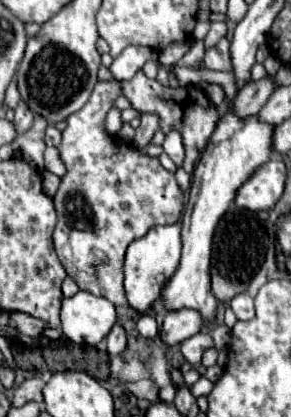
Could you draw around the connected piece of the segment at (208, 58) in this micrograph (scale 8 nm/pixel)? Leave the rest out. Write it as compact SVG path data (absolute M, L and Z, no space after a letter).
M221 39L213 49L205 53L205 67L213 71L231 71L231 57L229 57L229 41Z

